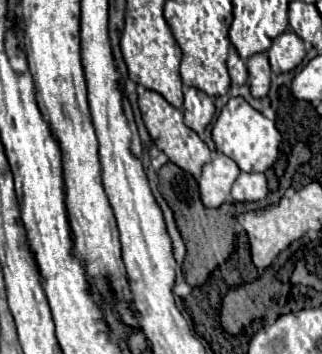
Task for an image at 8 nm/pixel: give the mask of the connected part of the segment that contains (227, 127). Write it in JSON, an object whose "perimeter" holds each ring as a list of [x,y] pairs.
{"perimeter":[[[233,97],[229,103],[221,109],[215,125],[213,125],[213,141],[219,153],[231,157],[237,167],[245,173],[263,173],[267,171],[278,159],[281,135],[277,131],[273,120],[263,117],[259,111],[255,111],[243,97]]]}

